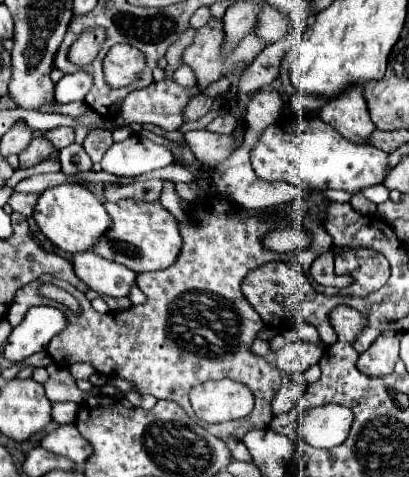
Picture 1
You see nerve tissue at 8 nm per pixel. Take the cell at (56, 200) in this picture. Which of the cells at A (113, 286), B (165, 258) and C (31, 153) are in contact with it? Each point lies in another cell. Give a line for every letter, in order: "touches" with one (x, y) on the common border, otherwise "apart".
A: touches (81, 251)
B: touches (109, 227)
C: apart

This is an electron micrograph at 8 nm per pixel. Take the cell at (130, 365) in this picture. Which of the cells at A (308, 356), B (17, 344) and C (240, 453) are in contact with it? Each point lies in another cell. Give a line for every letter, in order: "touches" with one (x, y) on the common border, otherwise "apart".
A: touches (274, 365)
B: touches (59, 331)
C: touches (232, 436)

